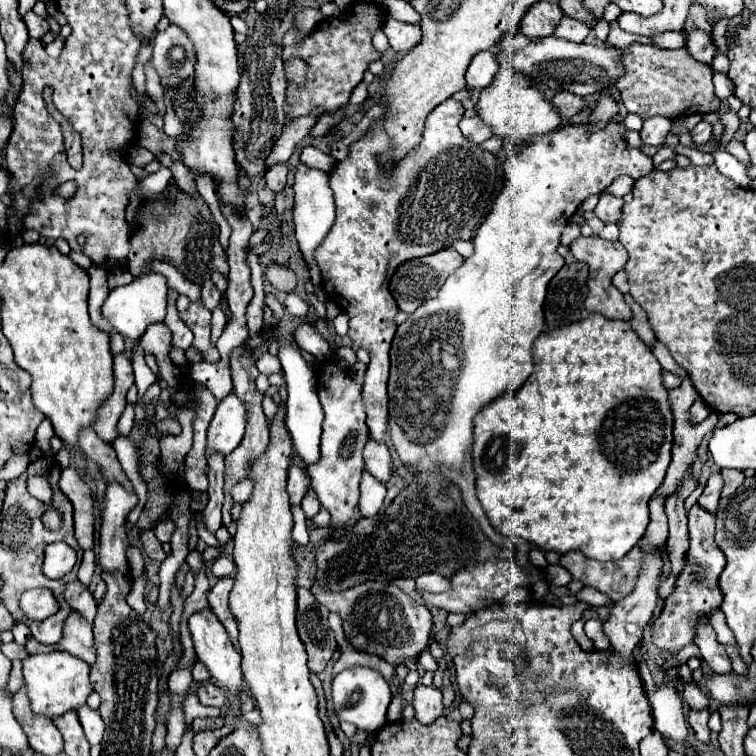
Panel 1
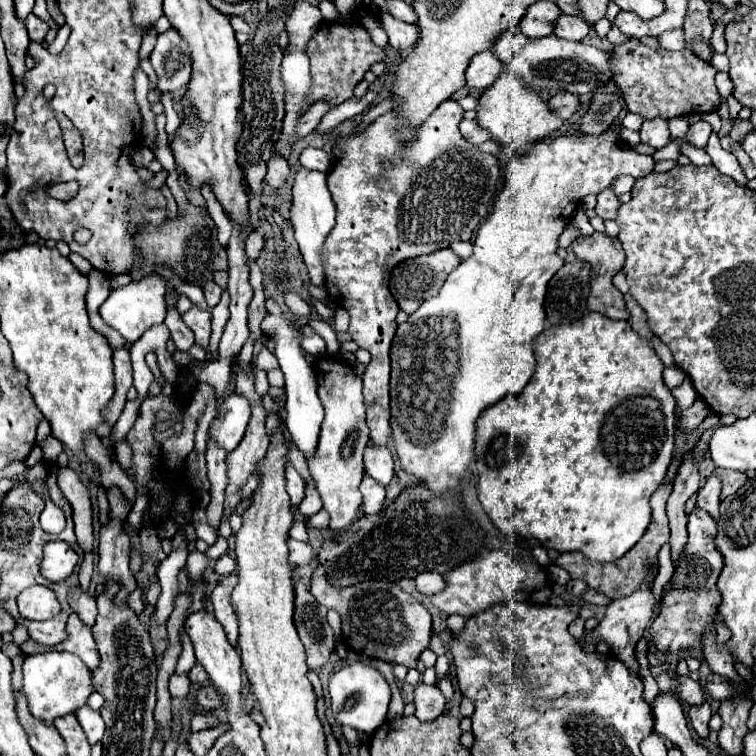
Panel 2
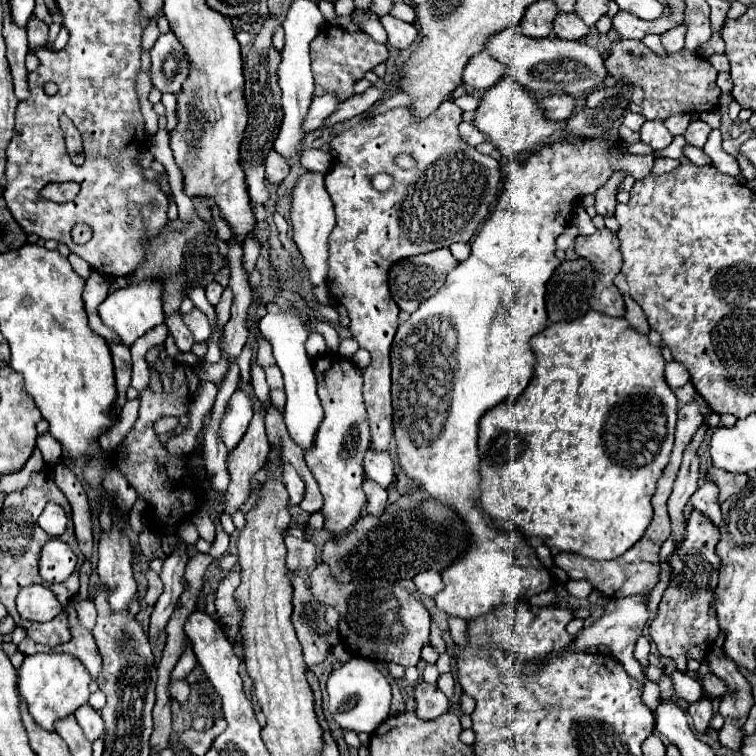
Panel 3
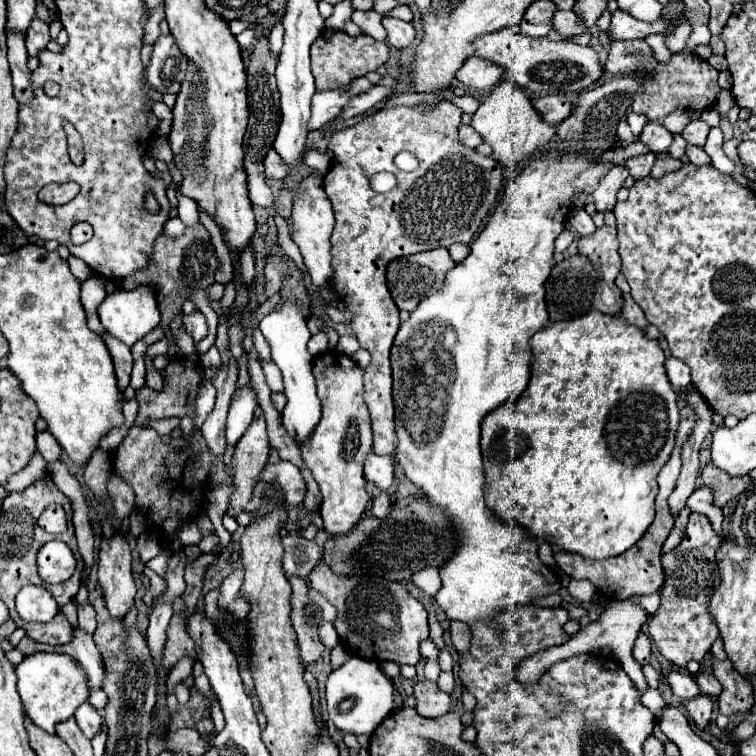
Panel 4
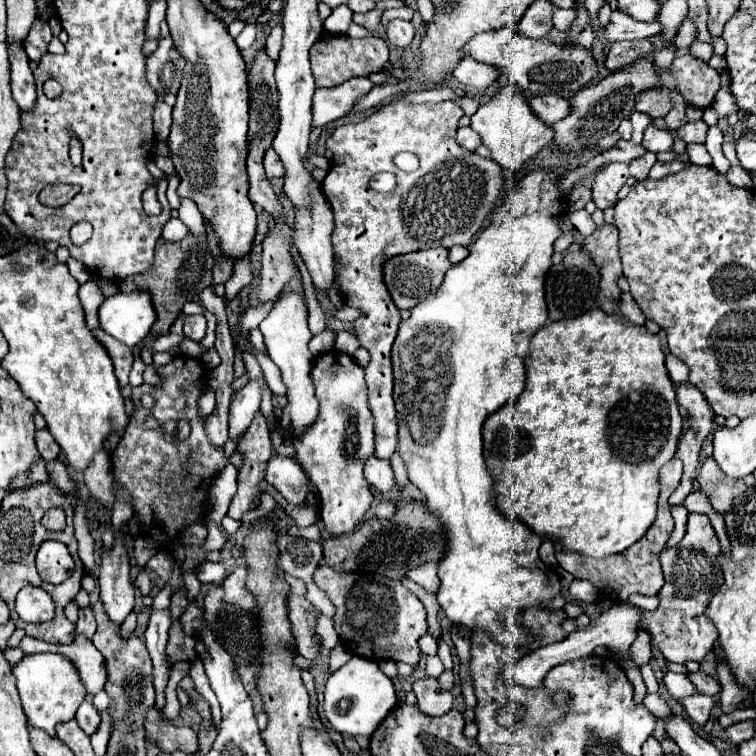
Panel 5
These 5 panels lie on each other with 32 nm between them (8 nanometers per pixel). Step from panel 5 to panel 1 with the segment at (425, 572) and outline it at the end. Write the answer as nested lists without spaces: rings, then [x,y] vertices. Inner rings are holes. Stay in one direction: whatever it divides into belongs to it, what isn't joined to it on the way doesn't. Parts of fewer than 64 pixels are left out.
[[[420,574],[416,578],[416,588],[426,590],[426,592],[448,592],[450,580],[440,574]]]

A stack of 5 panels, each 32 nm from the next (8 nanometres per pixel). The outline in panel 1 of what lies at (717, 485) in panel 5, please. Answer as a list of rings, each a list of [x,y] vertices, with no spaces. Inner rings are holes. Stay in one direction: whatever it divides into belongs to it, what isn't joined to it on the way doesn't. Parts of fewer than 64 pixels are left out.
[[[722,470],[722,476],[724,476],[722,496],[730,496],[744,482],[744,474],[742,472],[736,472],[736,470]]]

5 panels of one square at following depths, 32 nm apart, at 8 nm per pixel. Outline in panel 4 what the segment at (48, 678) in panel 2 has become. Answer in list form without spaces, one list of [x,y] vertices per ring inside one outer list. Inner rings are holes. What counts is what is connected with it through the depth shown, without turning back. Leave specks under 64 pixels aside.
[[[32,654],[22,660],[20,666],[16,666],[18,676],[18,692],[24,704],[24,710],[32,718],[36,726],[40,726],[46,732],[54,732],[56,722],[68,720],[74,716],[76,708],[84,704],[90,696],[90,686],[86,672],[80,670],[80,664],[72,660],[68,654]]]

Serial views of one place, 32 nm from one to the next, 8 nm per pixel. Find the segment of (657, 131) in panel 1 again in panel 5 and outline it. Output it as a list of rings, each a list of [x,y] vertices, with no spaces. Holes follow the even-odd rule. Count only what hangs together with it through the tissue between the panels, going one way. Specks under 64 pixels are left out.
[[[650,124],[646,130],[644,130],[644,138],[642,138],[642,146],[654,154],[658,152],[666,152],[670,150],[674,144],[674,138],[668,130],[664,128],[658,128],[656,124]]]

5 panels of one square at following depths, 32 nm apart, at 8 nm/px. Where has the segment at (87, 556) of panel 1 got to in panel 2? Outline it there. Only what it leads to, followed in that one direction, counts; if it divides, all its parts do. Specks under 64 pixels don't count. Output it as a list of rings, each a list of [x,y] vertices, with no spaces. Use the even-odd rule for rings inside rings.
[[[85,553],[78,572],[78,580],[80,587],[82,588],[82,592],[88,591],[94,568],[93,554]]]

